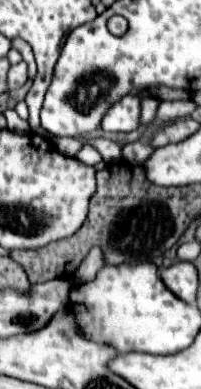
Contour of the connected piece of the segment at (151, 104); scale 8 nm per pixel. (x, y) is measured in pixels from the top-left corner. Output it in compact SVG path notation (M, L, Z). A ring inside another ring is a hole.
M145 97L141 101L141 123L149 123L155 119L159 103L161 103L161 99L157 99L157 97Z

